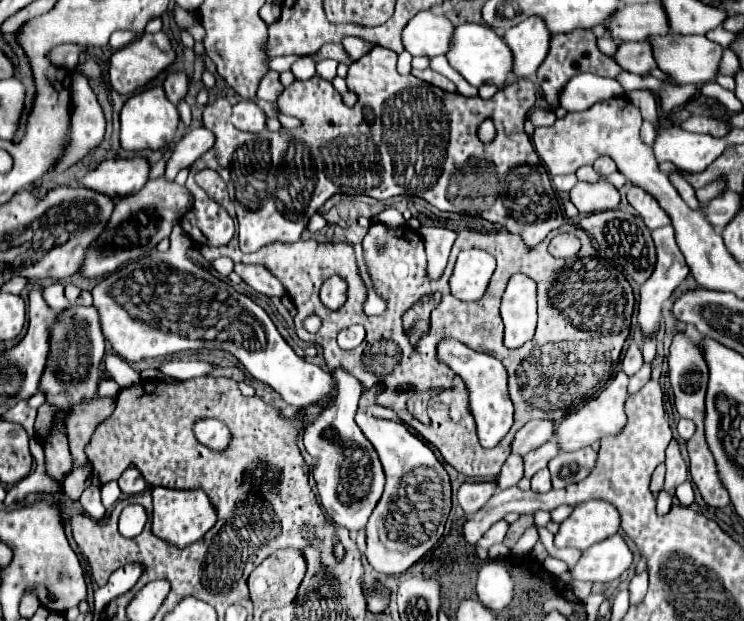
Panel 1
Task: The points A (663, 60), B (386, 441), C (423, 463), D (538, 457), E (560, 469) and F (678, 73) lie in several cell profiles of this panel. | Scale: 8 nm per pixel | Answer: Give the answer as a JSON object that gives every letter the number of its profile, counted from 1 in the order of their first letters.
{"A":1,"B":2,"C":2,"D":3,"E":4,"F":1}

